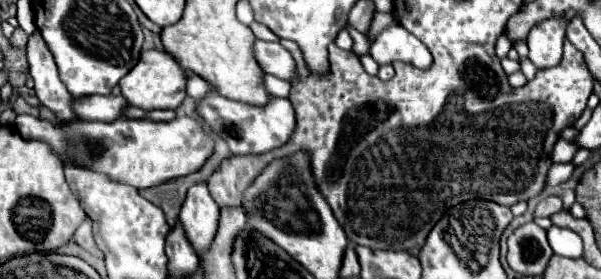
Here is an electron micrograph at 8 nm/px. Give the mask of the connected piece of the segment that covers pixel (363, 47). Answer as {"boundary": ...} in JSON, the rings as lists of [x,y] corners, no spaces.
{"boundary":[[[349,25],[346,26],[346,29],[353,39],[351,50],[359,56],[369,54],[371,44],[368,42],[366,37]]]}

